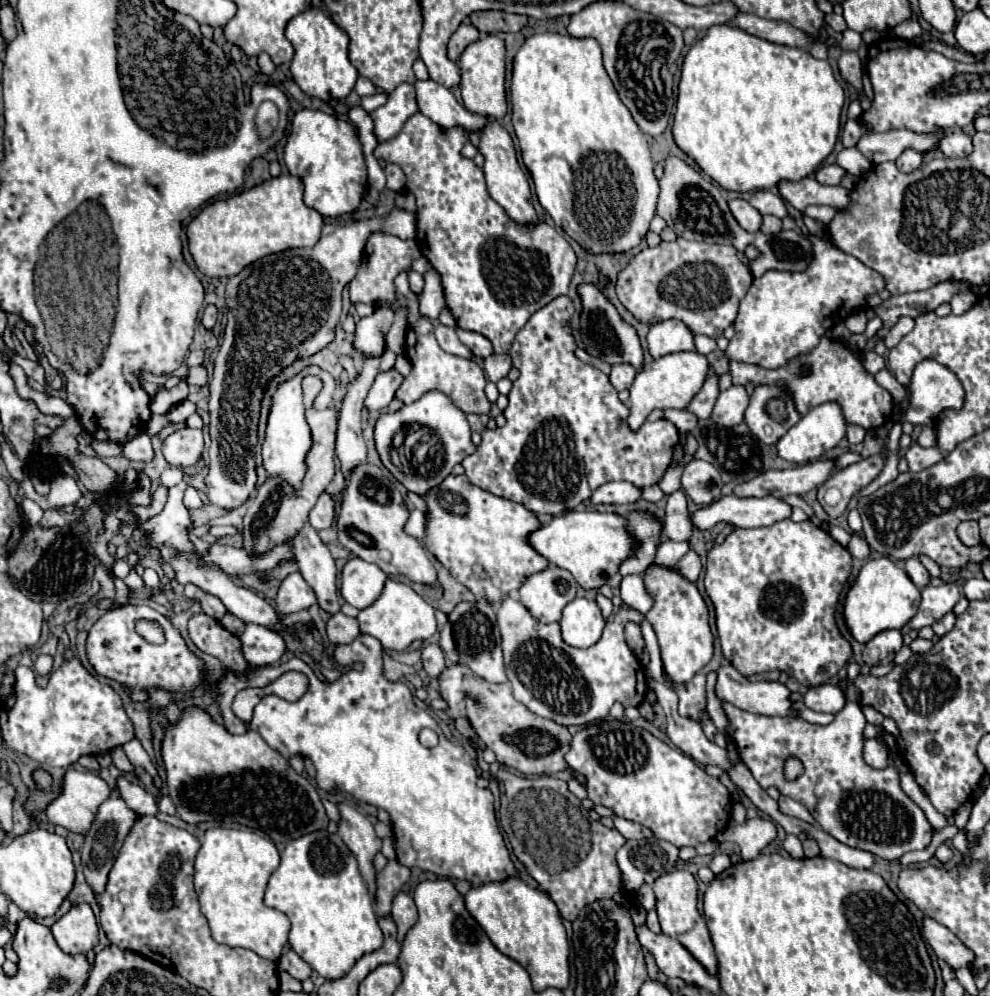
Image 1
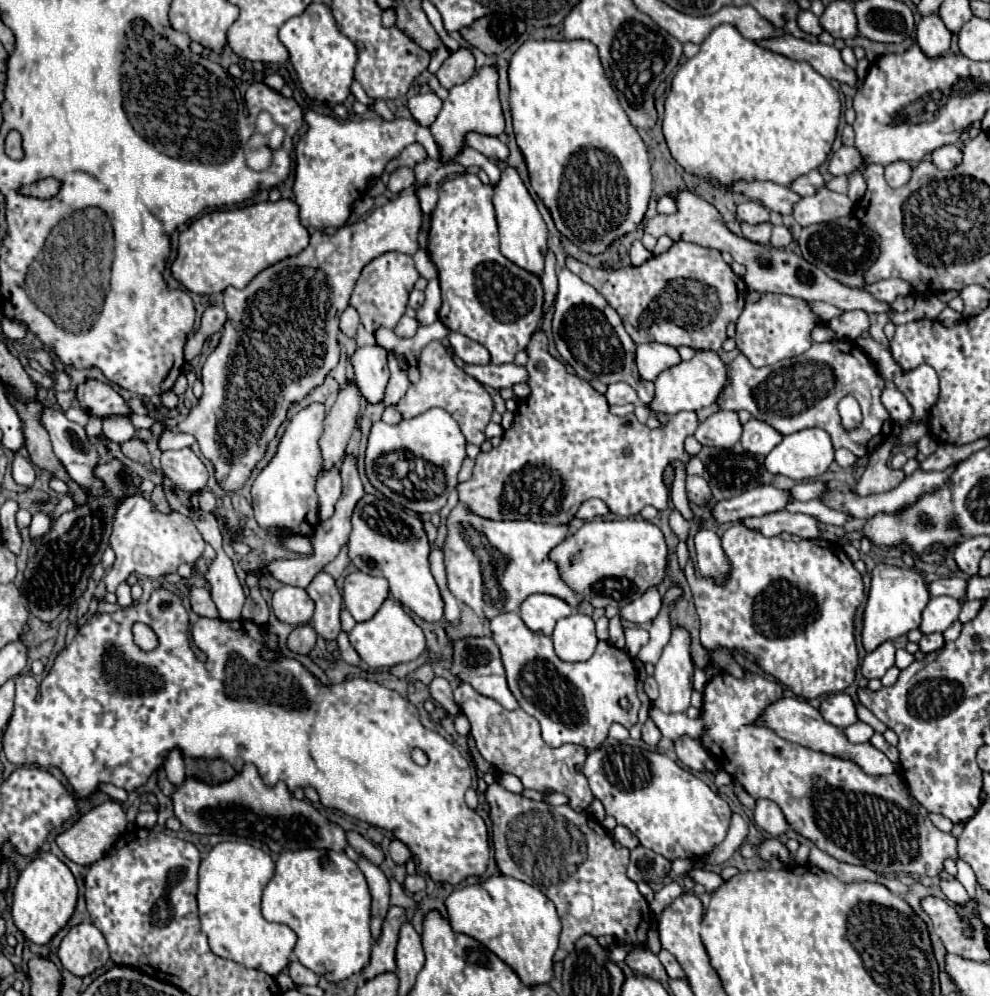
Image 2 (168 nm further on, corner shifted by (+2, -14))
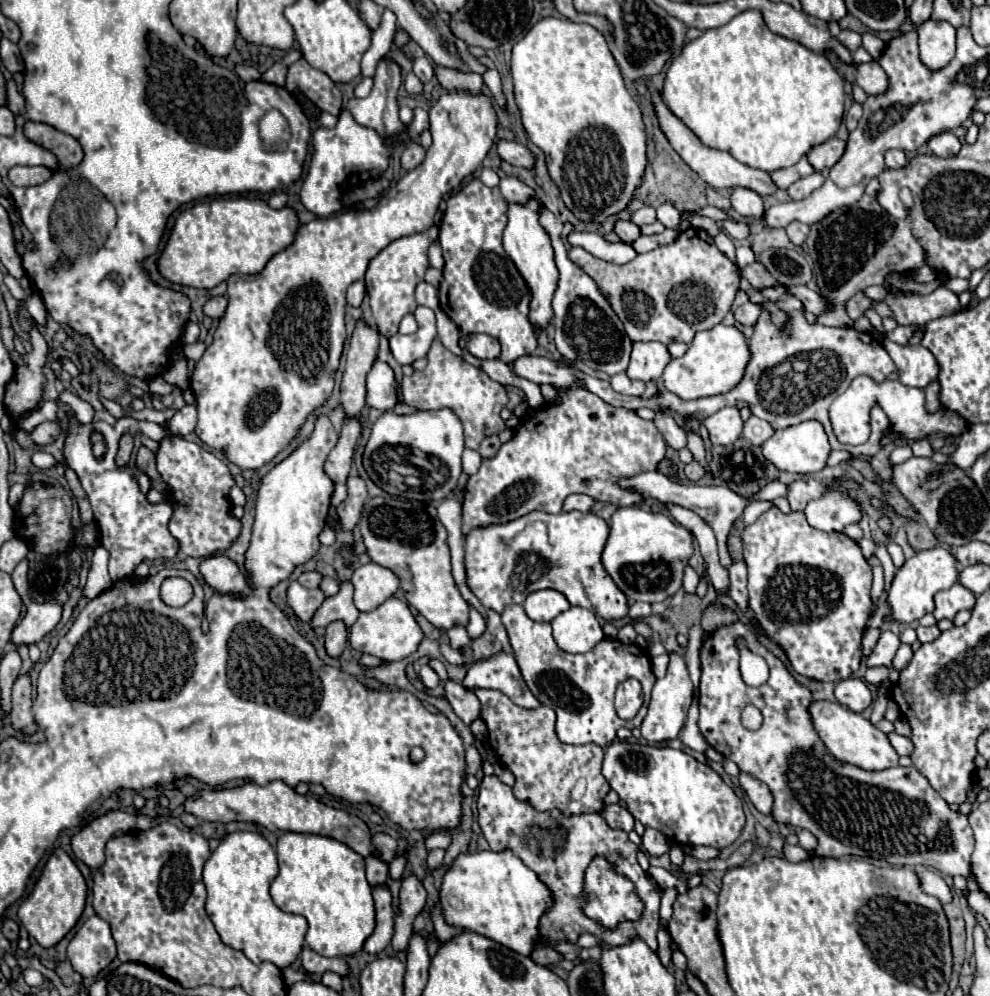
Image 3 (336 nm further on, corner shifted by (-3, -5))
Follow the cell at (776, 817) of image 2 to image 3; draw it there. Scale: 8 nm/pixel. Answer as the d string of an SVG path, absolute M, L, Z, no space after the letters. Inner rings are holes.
M740 772L738 782L742 786L742 790L746 792L746 796L750 798L750 802L754 804L754 808L762 814L770 814L772 810L772 794L768 790L768 786L764 782L760 782L756 776L752 774L744 774Z

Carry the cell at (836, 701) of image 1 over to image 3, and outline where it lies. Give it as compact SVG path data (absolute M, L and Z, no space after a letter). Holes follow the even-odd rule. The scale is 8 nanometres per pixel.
M858 678L840 680L836 690L834 690L834 694L836 694L840 704L848 706L854 712L862 712L862 710L866 710L872 704L870 688L862 680L858 680Z

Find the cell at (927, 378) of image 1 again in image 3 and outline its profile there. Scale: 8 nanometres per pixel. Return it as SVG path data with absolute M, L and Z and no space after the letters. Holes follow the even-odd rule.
M916 330L908 344L900 346L892 340L884 340L884 348L896 364L898 380L904 386L926 388L934 378L938 378L938 362L930 350L920 344L922 330Z

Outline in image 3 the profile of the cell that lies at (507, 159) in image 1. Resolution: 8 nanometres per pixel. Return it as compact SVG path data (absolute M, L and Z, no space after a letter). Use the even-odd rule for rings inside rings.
M530 200L528 206L520 206L520 204L508 206L508 226L504 230L504 250L512 258L512 262L516 264L516 268L520 270L522 278L526 280L526 284L530 288L532 298L530 298L528 320L532 322L532 326L544 330L546 326L552 324L550 302L552 302L556 282L558 282L558 268L554 264L554 250L550 244L550 236L538 222L538 216L540 216L538 210L540 210L538 200Z

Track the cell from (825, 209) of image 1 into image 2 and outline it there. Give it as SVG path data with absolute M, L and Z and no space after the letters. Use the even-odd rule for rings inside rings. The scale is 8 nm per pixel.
M819 189L813 197L803 197L793 211L795 221L801 227L815 225L815 223L829 223L831 219L839 219L843 215L849 215L853 209L853 203L847 195L833 193L829 189Z

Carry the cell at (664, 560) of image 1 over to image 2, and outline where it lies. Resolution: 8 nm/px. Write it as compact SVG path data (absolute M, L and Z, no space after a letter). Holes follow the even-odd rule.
M649 587L639 599L627 603L621 609L621 619L645 625L659 613L659 607L661 607L661 595L657 587Z

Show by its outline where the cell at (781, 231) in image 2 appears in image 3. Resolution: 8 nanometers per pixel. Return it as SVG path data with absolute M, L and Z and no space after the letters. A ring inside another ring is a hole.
M792 222L792 224L786 226L788 238L792 240L794 246L802 246L802 244L806 242L806 238L808 238L808 230L810 230L810 228L808 228L806 224L802 224L802 222Z

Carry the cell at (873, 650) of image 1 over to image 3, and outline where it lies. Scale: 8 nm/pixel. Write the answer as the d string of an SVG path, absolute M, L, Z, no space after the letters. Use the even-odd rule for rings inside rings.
M890 630L880 634L878 644L874 646L872 654L866 658L868 666L892 666L892 658L900 646L900 638Z

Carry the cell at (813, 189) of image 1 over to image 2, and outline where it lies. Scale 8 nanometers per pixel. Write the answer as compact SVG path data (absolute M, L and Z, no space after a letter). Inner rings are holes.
M739 181L733 185L731 193L747 195L749 199L755 199L763 207L777 211L781 215L793 215L793 205L799 203L799 199L801 199L789 187L783 187L783 185L777 185L771 181L753 181L753 183Z

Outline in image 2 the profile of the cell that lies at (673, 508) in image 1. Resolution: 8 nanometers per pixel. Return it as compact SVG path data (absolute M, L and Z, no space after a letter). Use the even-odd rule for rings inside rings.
M741 523L731 525L723 533L721 547L731 563L731 571L723 583L717 583L711 577L696 577L691 559L684 568L701 619L701 645L705 649L725 647L733 653L741 653L747 661L757 663L763 673L773 675L801 699L817 699L849 687L859 665L853 615L865 595L861 573L853 567L843 547L823 539L783 541L781 537L763 537Z

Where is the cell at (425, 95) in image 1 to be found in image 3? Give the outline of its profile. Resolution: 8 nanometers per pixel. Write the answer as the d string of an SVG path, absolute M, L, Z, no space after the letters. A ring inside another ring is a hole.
M500 140L498 142L498 154L506 162L510 162L512 166L520 166L526 170L534 170L534 166L536 166L536 156L524 144L518 144L518 142Z

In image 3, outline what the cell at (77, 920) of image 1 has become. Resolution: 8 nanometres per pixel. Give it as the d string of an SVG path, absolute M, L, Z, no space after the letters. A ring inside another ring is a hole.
M98 916L88 918L68 944L68 960L84 978L98 976L116 958L110 924Z

